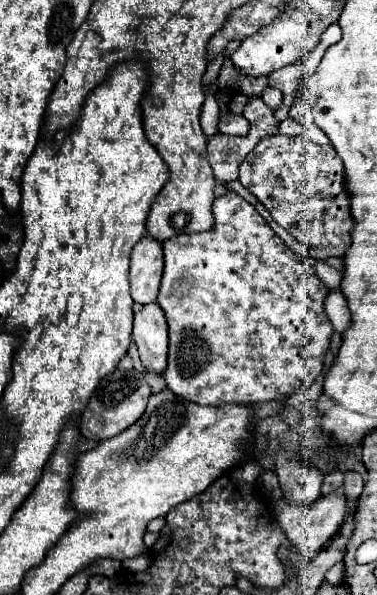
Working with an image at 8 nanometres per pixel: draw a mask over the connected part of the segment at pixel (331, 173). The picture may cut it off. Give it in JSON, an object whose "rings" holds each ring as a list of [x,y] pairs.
{"rings":[[[273,135],[259,141],[257,147],[245,157],[239,167],[239,181],[249,189],[271,213],[271,217],[289,231],[299,243],[303,243],[313,259],[343,257],[351,245],[351,229],[355,227],[351,209],[349,209],[349,191],[345,189],[345,169],[341,157],[337,157],[331,145],[317,145],[307,139],[307,135],[287,137]]]}

